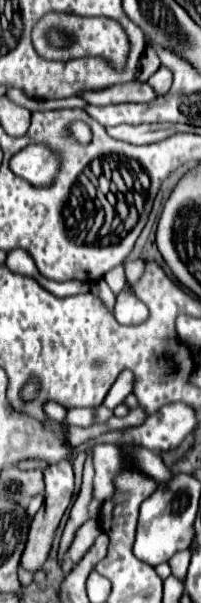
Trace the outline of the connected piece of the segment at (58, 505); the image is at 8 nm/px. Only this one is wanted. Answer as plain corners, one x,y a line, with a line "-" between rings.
61,461
61,463
49,465
45,469
45,503
43,503
43,507
37,511
37,515
31,521
27,547
25,547
23,557
21,557
21,565
27,571
35,573
45,563
45,559
49,555
49,549
51,549
51,543
53,543
53,537
55,537
55,531
57,531
57,525
59,525
65,509
69,507
71,499
73,499
73,465
69,461

